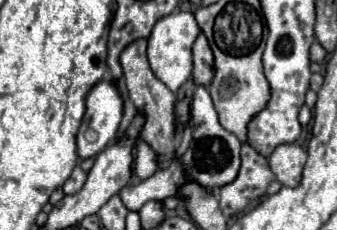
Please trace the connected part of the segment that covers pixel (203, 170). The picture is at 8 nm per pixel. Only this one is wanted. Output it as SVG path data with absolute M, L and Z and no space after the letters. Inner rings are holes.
M204 85L196 87L190 113L192 113L192 119L184 127L184 133L180 137L180 143L178 143L174 157L164 161L164 165L150 179L146 179L138 185L126 185L120 191L120 199L128 211L140 211L140 207L150 199L176 197L178 189L182 189L184 183L198 183L200 187L214 191L214 189L220 189L220 187L232 183L238 177L240 145L242 143L238 141L236 135L228 133L218 123L218 115L212 107L212 99L210 99L208 89Z

